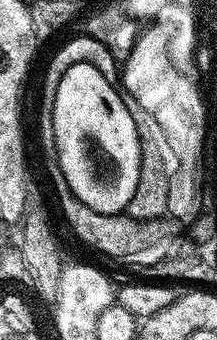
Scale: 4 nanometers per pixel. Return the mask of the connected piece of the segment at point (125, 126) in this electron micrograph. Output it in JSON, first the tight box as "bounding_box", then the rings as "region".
{"bounding_box":[54,63,140,215],"region":[[[76,63],[67,69],[54,95],[54,133],[58,163],[66,178],[72,198],[89,207],[92,213],[119,215],[128,208],[139,182],[140,137],[137,135],[131,107],[121,100],[122,92],[107,81],[90,63]]]}

